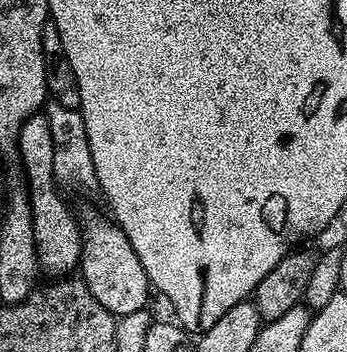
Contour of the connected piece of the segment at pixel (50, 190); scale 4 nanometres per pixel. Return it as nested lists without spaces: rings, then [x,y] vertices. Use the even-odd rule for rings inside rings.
[[[44,111],[37,112],[19,130],[17,139],[19,165],[25,170],[27,191],[33,211],[33,229],[35,230],[35,250],[41,263],[42,273],[53,278],[65,278],[69,272],[81,263],[82,225],[69,216],[69,208],[60,196],[59,185],[53,179],[55,170],[55,146],[51,139],[51,125],[47,123]],[[58,192],[58,193],[57,193]]]

